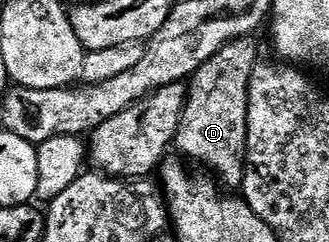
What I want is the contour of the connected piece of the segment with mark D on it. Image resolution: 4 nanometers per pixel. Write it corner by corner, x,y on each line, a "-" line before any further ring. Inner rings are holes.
253,36
231,40
223,48
219,48
219,52
215,52
215,56
211,56
211,60
207,60
207,64
203,64
194,72
193,77
187,82
185,108
181,117
181,124
177,129
176,153
190,163
198,162
199,165
206,166
210,170
206,171
222,187
233,192
241,190
241,185
245,179
249,89
251,88
251,74
255,72
255,64
259,60
257,40

